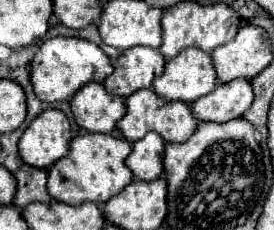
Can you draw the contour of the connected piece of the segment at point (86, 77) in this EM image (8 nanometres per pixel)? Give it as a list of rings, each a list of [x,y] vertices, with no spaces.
[[[76,37],[46,39],[42,47],[36,51],[30,67],[32,67],[30,81],[34,93],[42,101],[68,101],[82,85],[90,81],[102,83],[112,73],[112,63],[106,57],[106,53],[102,53],[98,45],[94,45],[92,41],[76,39]]]

